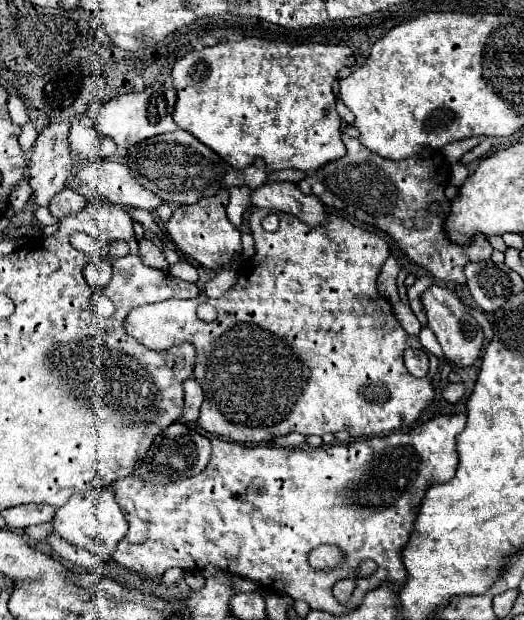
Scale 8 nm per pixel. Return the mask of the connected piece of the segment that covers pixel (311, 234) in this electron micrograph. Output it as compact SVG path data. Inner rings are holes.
M267 210L251 214L255 256L237 270L237 282L231 290L221 298L199 294L189 300L163 300L133 308L125 318L125 332L153 350L165 350L181 342L195 346L197 364L193 374L205 394L199 428L229 442L261 444L291 432L323 436L339 430L349 432L353 438L371 438L415 424L419 414L433 402L431 378L439 360L431 354L431 368L425 378L415 378L405 368L403 352L407 348L423 350L423 346L417 336L401 328L389 300L377 290L377 276L389 256L387 240L337 214L325 214L323 224L309 226L293 214L277 212L281 222L277 232L265 232L261 220L267 214ZM201 302L217 308L213 322L197 316Z

